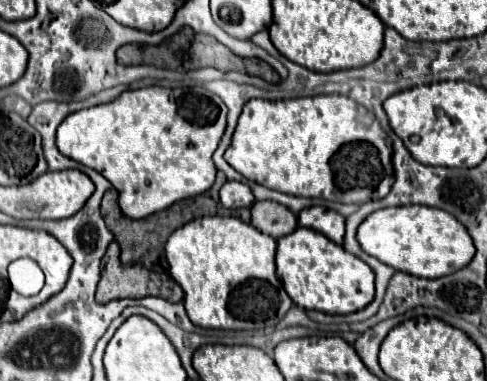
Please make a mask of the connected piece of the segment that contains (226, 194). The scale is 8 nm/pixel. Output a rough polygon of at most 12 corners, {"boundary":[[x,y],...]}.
{"boundary":[[225,182],[221,204],[249,208],[255,198],[247,184]]}

